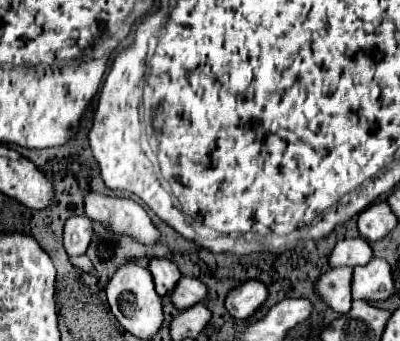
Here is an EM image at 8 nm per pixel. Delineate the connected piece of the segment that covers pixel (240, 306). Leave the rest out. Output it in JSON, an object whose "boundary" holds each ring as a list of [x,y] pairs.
{"boundary":[[[247,279],[229,291],[225,299],[227,311],[237,319],[247,319],[255,313],[255,309],[267,299],[267,287],[261,281]]]}

